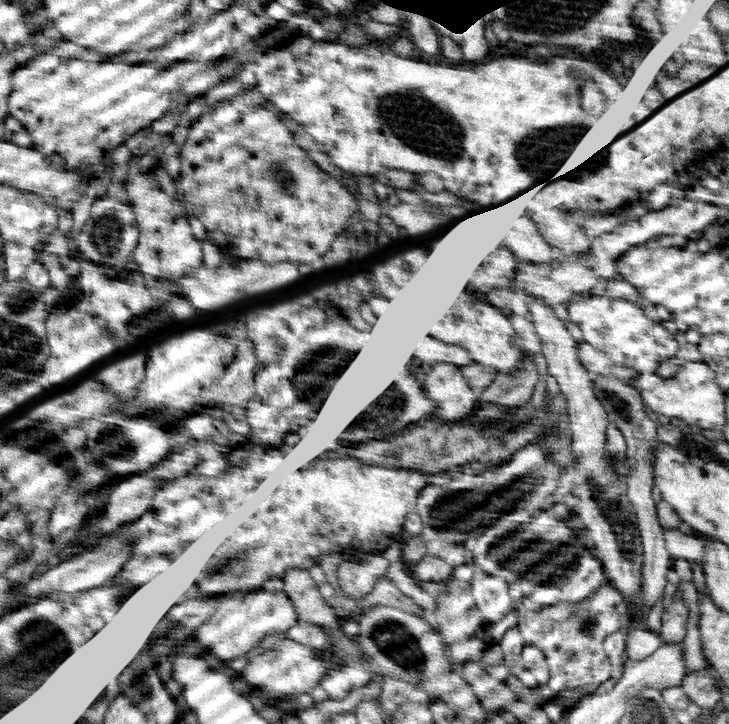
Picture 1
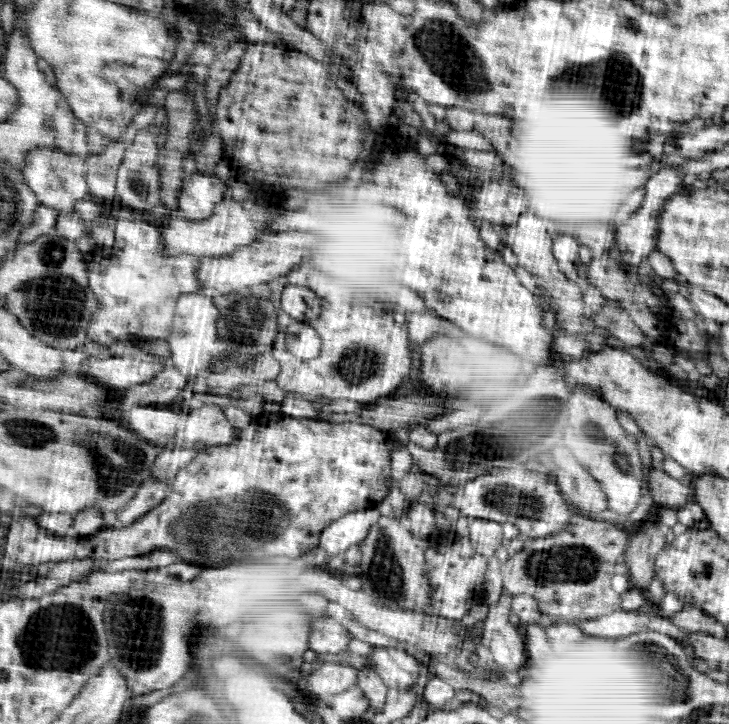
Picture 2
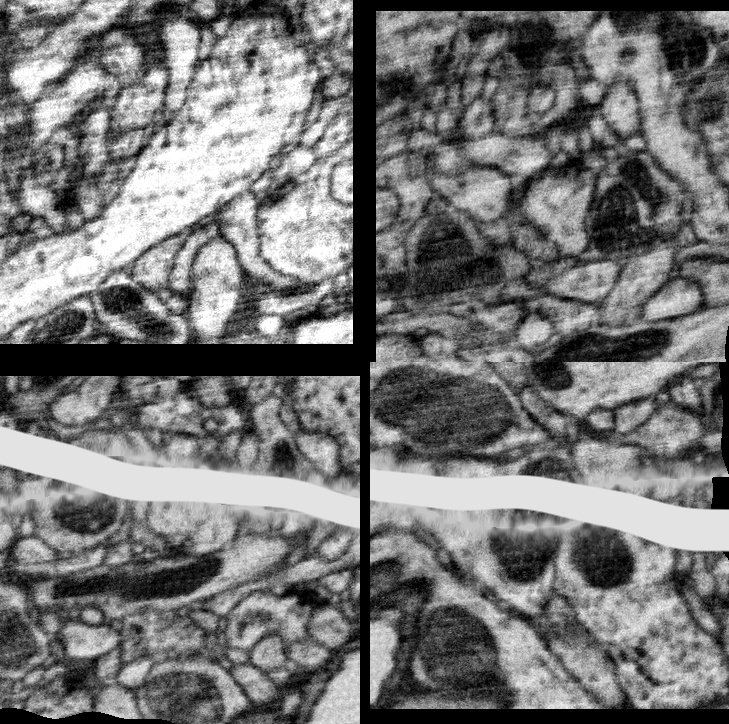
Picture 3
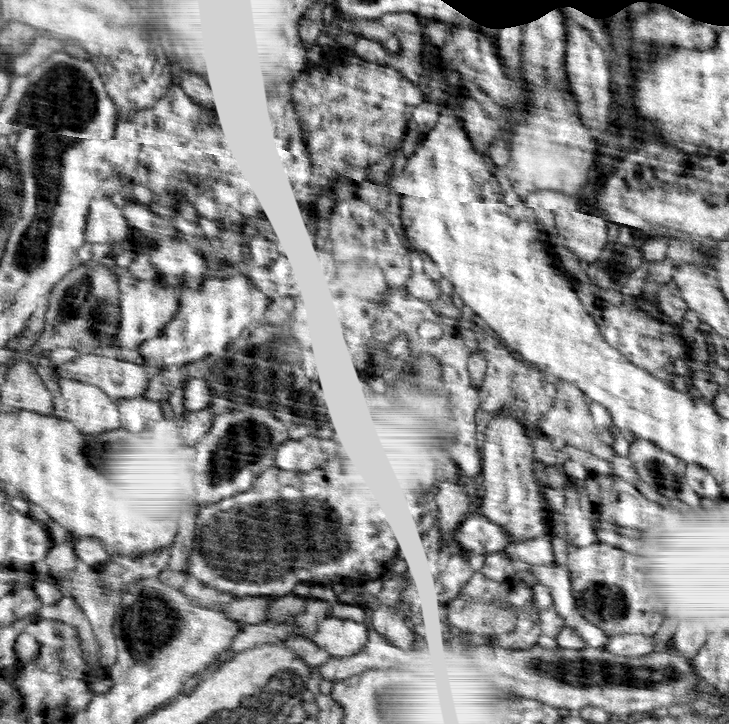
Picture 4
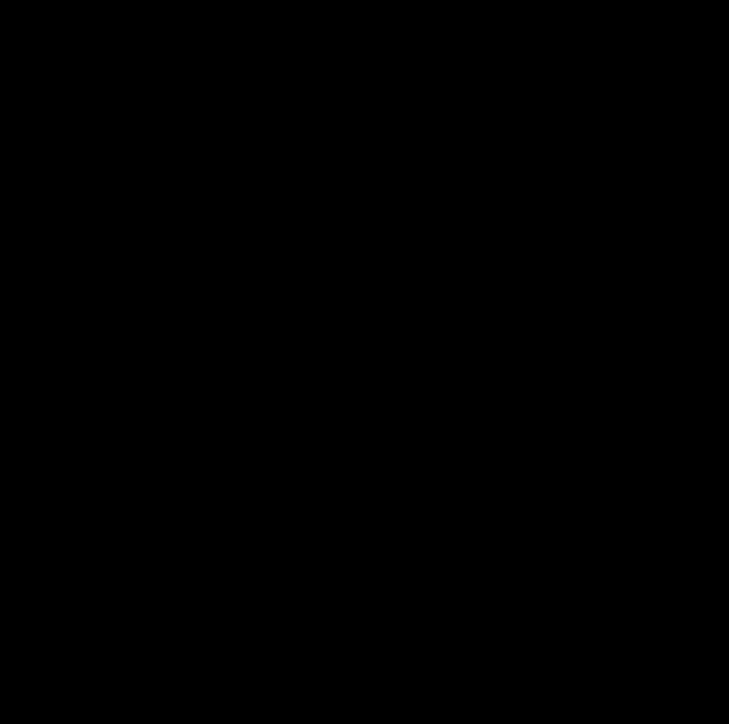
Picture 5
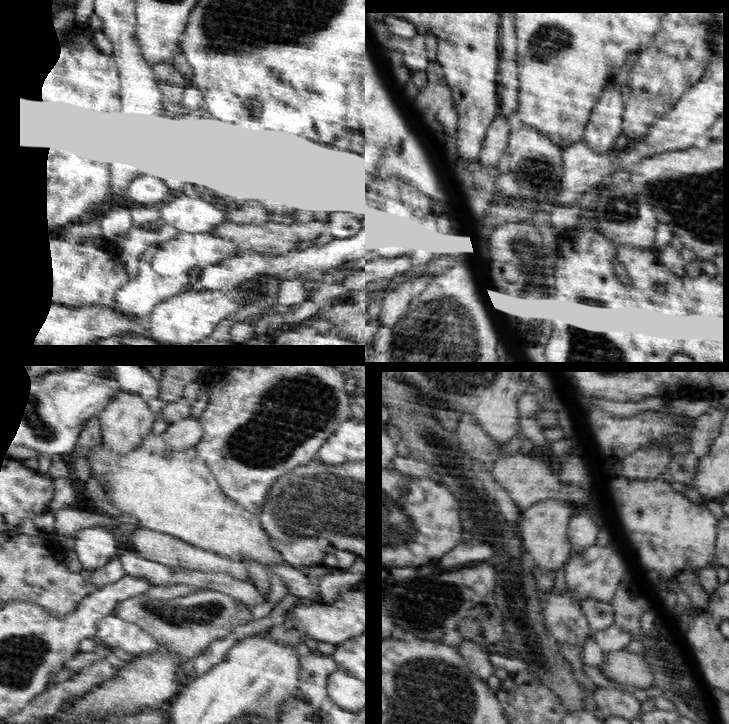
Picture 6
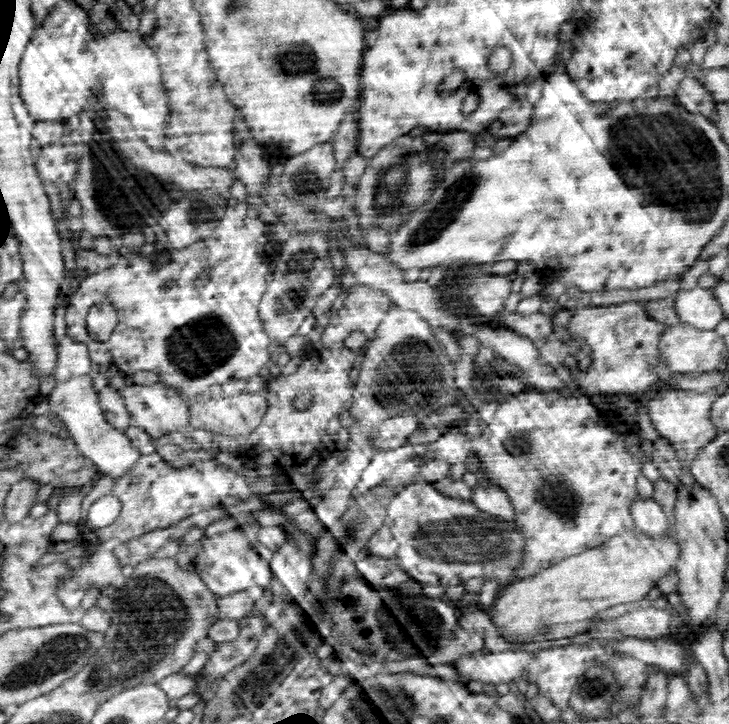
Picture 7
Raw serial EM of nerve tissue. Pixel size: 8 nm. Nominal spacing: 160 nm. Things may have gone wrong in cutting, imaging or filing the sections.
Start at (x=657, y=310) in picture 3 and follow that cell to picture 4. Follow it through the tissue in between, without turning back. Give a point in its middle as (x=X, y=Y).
(x=24, y=391)

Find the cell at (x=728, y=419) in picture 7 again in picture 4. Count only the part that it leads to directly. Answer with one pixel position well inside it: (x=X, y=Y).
(x=147, y=311)

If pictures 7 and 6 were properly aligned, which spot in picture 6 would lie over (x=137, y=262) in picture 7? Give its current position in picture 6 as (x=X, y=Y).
(x=694, y=268)

